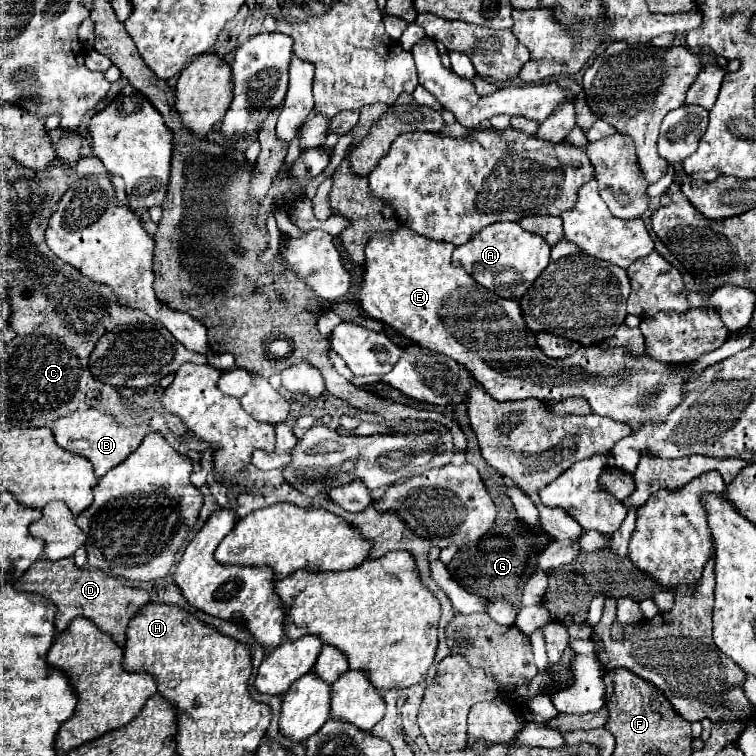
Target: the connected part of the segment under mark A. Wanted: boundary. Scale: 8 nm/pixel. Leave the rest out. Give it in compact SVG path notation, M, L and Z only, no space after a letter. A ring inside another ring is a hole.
M496 222L480 230L480 234L476 234L464 246L458 246L454 250L452 264L464 268L486 290L508 300L518 300L534 284L538 274L550 264L550 250L552 246L548 246L544 238L526 232L518 222ZM506 274L516 274L516 276L512 278Z

